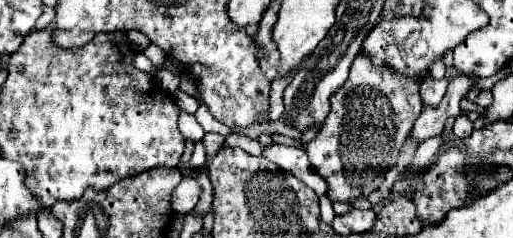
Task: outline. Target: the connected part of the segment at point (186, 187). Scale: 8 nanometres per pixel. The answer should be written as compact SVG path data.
M183 176L183 180L179 182L179 186L173 190L171 194L171 206L177 214L189 214L201 194L201 186L197 184L195 178L191 176Z

